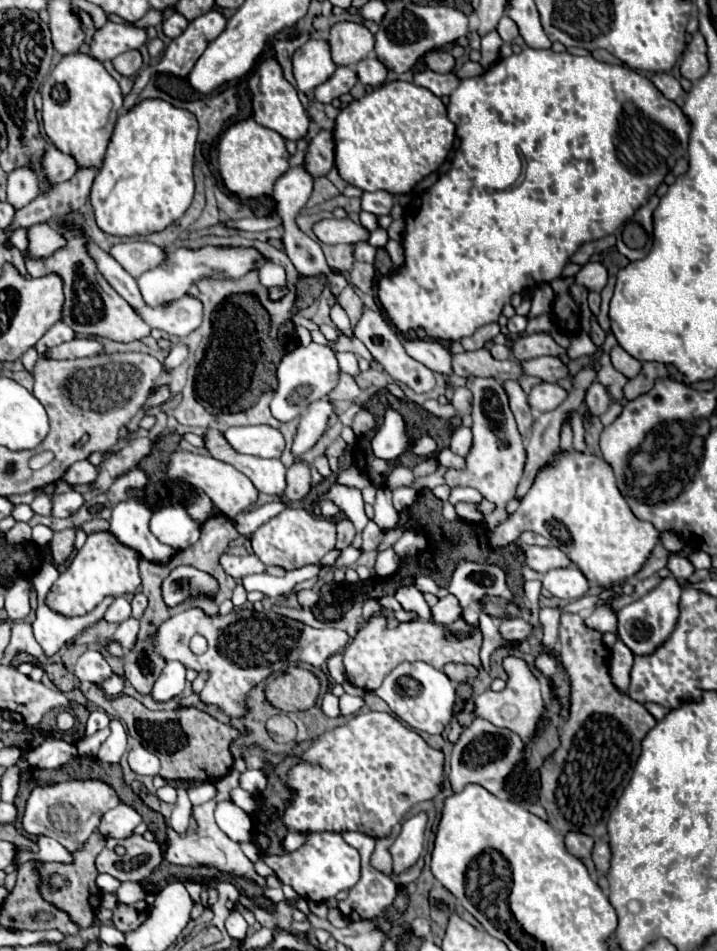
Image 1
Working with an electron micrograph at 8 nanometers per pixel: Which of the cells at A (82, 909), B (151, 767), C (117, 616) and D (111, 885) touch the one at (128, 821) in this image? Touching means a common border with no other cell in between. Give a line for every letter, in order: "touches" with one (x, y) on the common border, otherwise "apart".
A: touches (101, 833)
B: apart
C: apart
D: apart

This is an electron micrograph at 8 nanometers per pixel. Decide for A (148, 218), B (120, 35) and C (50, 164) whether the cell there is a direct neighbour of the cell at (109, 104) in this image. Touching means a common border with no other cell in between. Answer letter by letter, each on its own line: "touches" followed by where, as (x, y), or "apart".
A: touches (109, 142)
B: touches (93, 56)
C: touches (66, 154)

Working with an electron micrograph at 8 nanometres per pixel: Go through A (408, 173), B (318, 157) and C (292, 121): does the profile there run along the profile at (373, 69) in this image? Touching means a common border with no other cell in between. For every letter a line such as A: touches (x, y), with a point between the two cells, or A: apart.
A: touches (377, 85)
B: apart
C: apart

